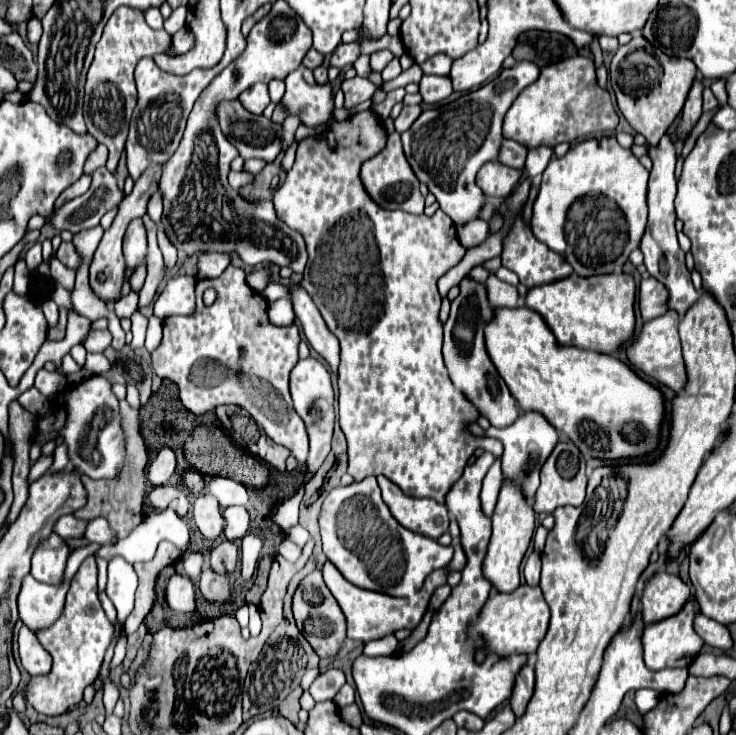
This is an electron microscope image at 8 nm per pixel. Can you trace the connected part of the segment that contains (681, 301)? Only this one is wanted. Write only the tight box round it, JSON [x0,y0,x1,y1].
[641,135,701,317]

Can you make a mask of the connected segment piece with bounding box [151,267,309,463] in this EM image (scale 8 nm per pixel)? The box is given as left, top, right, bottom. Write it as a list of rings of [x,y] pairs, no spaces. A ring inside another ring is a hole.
[[[229,267],[221,273],[217,279],[201,279],[197,281],[197,305],[193,315],[175,315],[167,317],[163,321],[163,339],[159,347],[151,353],[151,367],[155,375],[171,379],[179,387],[179,397],[183,405],[195,413],[203,415],[219,405],[239,405],[249,411],[249,415],[255,419],[259,429],[263,429],[275,443],[287,447],[291,455],[297,459],[297,463],[305,463],[309,441],[303,419],[295,413],[293,401],[289,395],[289,373],[297,365],[297,347],[299,347],[299,329],[297,325],[277,327],[267,321],[267,301],[261,293],[253,291],[245,283],[243,269]],[[213,287],[217,291],[217,299],[211,307],[205,307],[203,303],[203,291]]]

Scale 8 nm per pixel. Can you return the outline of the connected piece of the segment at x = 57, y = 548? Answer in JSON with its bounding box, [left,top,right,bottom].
[31,535,71,585]

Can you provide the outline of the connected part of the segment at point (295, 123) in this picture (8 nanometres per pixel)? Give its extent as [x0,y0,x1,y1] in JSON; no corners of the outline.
[283,115,301,151]

